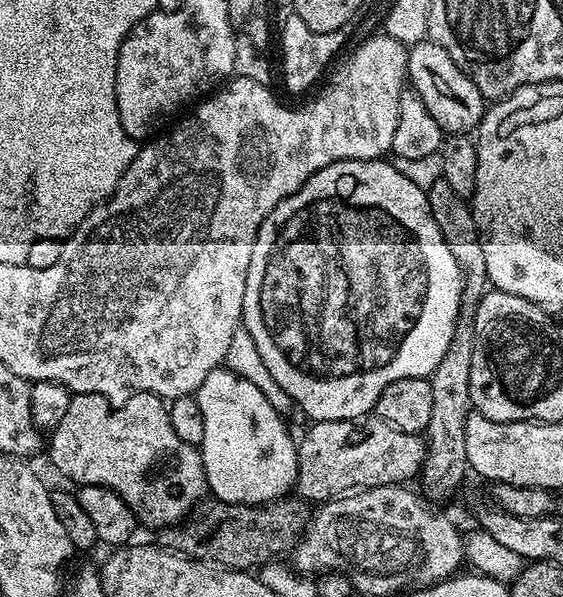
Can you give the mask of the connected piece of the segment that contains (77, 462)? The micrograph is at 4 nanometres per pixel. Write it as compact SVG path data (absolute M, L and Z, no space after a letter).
M77 393L72 396L56 428L51 430L52 442L47 442L46 453L52 465L64 477L76 481L77 486L105 485L124 501L141 526L149 525L153 531L179 525L197 505L208 489L204 474L201 450L190 443L182 443L170 427L170 415L165 398L152 393L134 395L124 405L110 408L107 399L93 393Z

